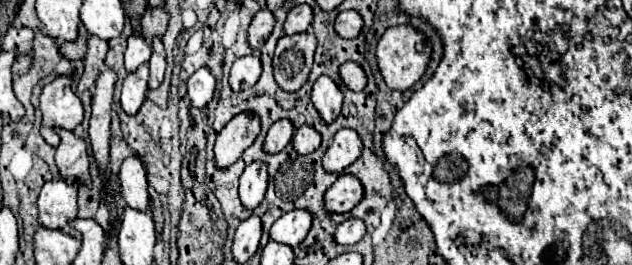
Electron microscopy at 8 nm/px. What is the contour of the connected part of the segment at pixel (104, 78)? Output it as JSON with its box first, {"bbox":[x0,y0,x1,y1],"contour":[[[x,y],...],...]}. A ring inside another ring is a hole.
{"bbox":[89,67,117,181],"contour":[[[105,67],[97,79],[95,95],[93,95],[93,113],[89,121],[89,139],[93,145],[95,159],[103,171],[103,179],[107,181],[107,161],[109,161],[109,121],[111,121],[111,103],[115,91],[117,73]]]}

